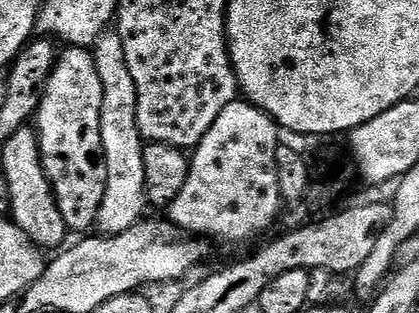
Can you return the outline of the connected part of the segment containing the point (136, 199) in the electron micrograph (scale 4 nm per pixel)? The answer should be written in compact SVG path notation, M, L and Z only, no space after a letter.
M105 34L97 42L94 54L104 91L104 99L101 100L101 145L104 147L107 169L105 191L95 226L101 236L114 236L134 226L145 216L145 209L148 209L143 155L146 142L136 123L136 85L124 58L122 41L117 34Z

